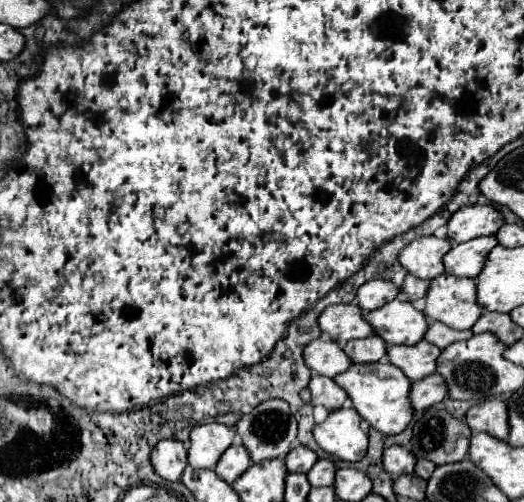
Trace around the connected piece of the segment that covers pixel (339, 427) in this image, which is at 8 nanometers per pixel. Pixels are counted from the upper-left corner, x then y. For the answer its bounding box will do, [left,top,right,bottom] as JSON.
[313,408,367,462]

